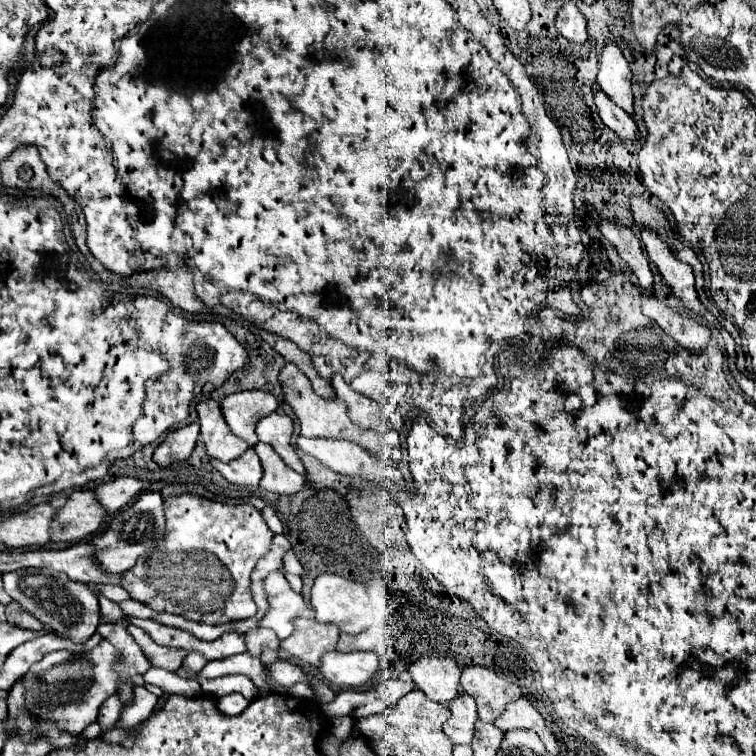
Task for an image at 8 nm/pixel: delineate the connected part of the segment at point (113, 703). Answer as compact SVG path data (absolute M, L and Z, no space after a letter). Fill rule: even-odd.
M111 695L111 697L103 703L103 707L101 707L101 711L99 711L99 719L97 719L97 721L99 721L99 725L101 725L103 729L111 729L111 727L117 723L119 713L121 713L119 697Z

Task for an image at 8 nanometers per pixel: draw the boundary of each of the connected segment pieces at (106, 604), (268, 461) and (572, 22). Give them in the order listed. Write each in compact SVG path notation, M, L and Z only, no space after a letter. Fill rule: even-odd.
M97 593L97 595L99 595L101 613L103 613L103 617L105 617L105 619L109 619L109 621L123 621L123 619L127 619L127 615L123 613L123 609L119 609L119 605L117 605L117 603L113 603L113 601L105 599L105 597L103 597L103 593Z
M257 443L253 449L263 465L263 477L259 483L263 489L277 495L295 495L303 489L305 479L299 473L295 473L289 465L285 465L271 445Z
M571 1L561 7L561 11L557 15L557 23L555 23L557 31L565 39L569 39L573 43L585 43L587 41L587 29L585 29L585 25L587 23L585 23L583 13Z

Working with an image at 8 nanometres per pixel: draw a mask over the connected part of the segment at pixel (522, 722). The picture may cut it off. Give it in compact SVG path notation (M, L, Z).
M519 697L515 703L509 703L505 707L505 713L501 717L497 717L493 721L493 725L499 727L501 731L515 729L515 727L535 729L535 733L539 735L539 739L545 743L547 751L553 753L553 755L559 755L559 745L557 745L555 737L549 733L549 729L545 727L543 717L537 713L537 709L525 697Z

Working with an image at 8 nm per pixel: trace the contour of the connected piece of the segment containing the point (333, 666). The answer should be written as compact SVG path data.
M329 651L321 657L321 675L343 689L365 685L379 669L379 657L373 651L339 653Z

